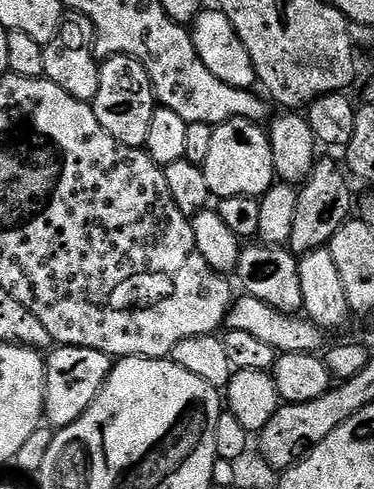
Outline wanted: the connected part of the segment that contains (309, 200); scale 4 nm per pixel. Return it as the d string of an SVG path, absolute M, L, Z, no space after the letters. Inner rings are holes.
M315 160L308 179L302 182L298 189L296 219L288 246L291 253L305 255L317 249L327 248L336 231L340 231L340 227L351 220L350 189L346 186L348 177L343 166L339 165L334 161Z

